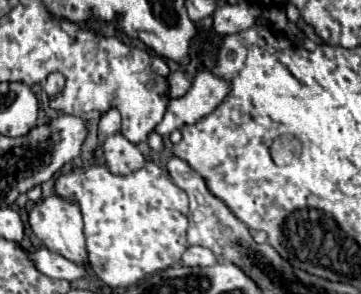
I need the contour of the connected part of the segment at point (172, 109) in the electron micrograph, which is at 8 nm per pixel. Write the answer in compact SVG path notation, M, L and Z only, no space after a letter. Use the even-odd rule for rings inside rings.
M198 71L198 75L192 81L190 91L180 97L172 99L168 103L166 115L160 125L156 125L156 131L164 137L168 137L172 131L182 129L190 123L198 123L198 119L204 119L226 99L230 93L230 81L228 79L218 79L214 73L208 71Z

